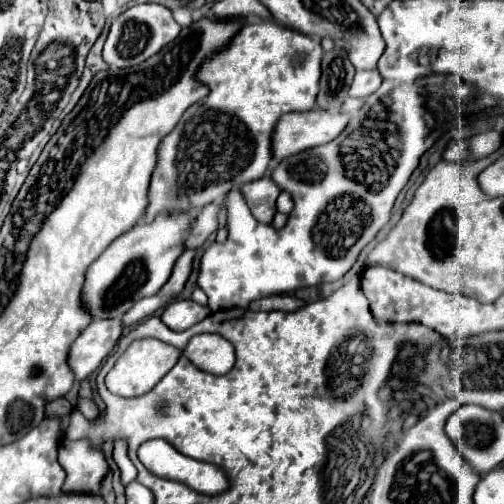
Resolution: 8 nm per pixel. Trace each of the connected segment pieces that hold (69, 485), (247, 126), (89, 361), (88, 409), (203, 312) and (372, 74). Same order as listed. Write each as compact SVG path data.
M62 440L58 450L58 460L66 470L68 478L64 490L68 492L100 492L100 482L108 472L108 464L102 450L90 448L86 440L70 442Z
M276 22L244 24L234 36L234 42L230 42L224 52L208 60L198 72L198 80L210 86L210 94L204 100L192 104L176 124L174 132L162 142L162 148L158 152L160 162L150 186L146 220L150 220L150 216L156 216L158 212L202 208L222 198L232 188L260 180L272 162L274 124L278 124L278 120L286 112L302 112L316 106L320 88L320 62L322 46L310 36L284 28Z
M118 318L112 320L94 320L70 346L70 368L74 370L76 380L84 380L102 360L114 350L118 338L124 332L124 324Z
M76 398L76 408L86 416L86 418L96 418L98 416L98 408L96 408L96 404L92 402L92 400L88 400L88 398Z
M172 302L164 308L162 312L162 322L166 326L170 326L170 330L174 332L184 332L188 328L192 328L194 324L202 322L206 316L210 316L212 310L208 306L200 306L196 302Z
M360 70L354 76L352 88L350 88L350 96L356 98L366 98L370 96L374 90L378 90L382 84L382 76L378 70Z

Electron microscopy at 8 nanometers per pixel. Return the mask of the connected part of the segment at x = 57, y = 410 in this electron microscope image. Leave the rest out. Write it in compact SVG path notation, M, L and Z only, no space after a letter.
M54 400L46 406L46 416L66 416L72 410L68 400Z

